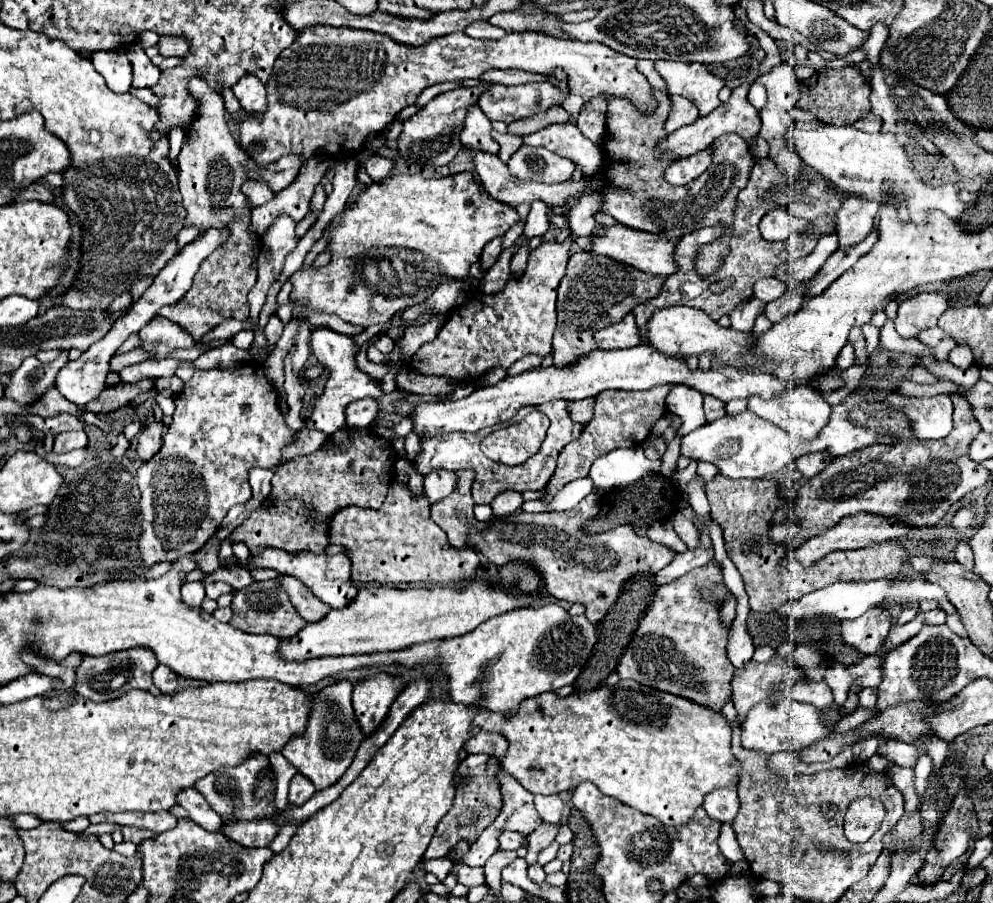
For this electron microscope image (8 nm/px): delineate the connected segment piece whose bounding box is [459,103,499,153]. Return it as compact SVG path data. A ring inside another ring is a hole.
M473 103L467 109L467 117L463 123L463 131L459 135L463 145L471 145L471 149L485 149L487 153L497 153L499 143L491 137L491 121L485 117L485 113L479 109L477 103Z

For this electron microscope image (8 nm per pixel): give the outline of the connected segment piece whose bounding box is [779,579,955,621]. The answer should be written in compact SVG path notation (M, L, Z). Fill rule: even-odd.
M897 579L897 581L869 581L869 583L833 583L827 589L819 589L813 591L809 595L803 595L801 599L787 603L779 609L779 615L789 617L791 621L799 621L799 619L811 619L811 617L831 617L837 621L843 619L855 619L861 617L869 607L875 605L915 605L917 601L923 599L937 599L941 603L941 609L945 613L953 613L955 607L949 603L945 591L939 585L933 585L929 581L923 579Z

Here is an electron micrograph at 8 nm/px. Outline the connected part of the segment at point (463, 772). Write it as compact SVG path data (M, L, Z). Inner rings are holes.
M469 755L461 761L461 767L457 771L457 783L455 783L455 801L449 813L441 819L435 837L431 839L431 845L427 847L425 859L445 857L457 841L467 839L475 843L475 839L493 823L501 809L501 797L499 797L499 783L495 779L497 771L497 759L491 755Z

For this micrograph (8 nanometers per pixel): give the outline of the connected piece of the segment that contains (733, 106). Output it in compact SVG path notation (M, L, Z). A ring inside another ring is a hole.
M745 81L741 83L737 89L733 89L731 97L727 103L719 105L713 113L709 113L707 117L699 117L695 123L691 125L685 125L681 129L677 129L675 133L671 133L665 141L661 141L657 145L657 151L665 151L677 159L683 159L683 157L689 157L697 151L703 151L705 147L709 147L717 137L725 135L725 133L739 133L745 141L749 141L753 135L759 133L761 129L761 117L759 117L759 111L747 101L747 93L749 93L749 87L753 85L753 81Z

